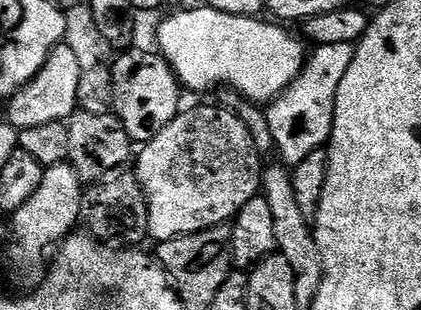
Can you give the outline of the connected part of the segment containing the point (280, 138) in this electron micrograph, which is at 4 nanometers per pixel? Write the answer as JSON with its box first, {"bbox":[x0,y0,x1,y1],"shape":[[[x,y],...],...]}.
{"bbox":[266,43,356,168],"shape":[[[351,43],[330,46],[318,45],[314,49],[315,54],[313,55],[312,53],[306,59],[306,65],[302,68],[295,82],[266,107],[274,149],[278,157],[281,156],[283,158],[282,163],[284,165],[294,168],[299,162],[303,162],[303,159],[307,158],[308,154],[313,153],[317,148],[324,147],[328,143],[329,136],[333,132],[335,98],[338,96],[339,83],[343,82],[343,77],[347,74],[348,67],[354,61],[355,48],[356,45]]]}

